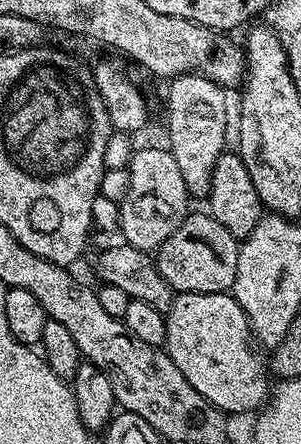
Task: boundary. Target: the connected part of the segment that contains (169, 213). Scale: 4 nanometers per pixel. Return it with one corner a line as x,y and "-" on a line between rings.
139,148
127,165
128,189
119,202
122,238
137,250
153,252
175,232
190,211
191,195
175,158
167,148

